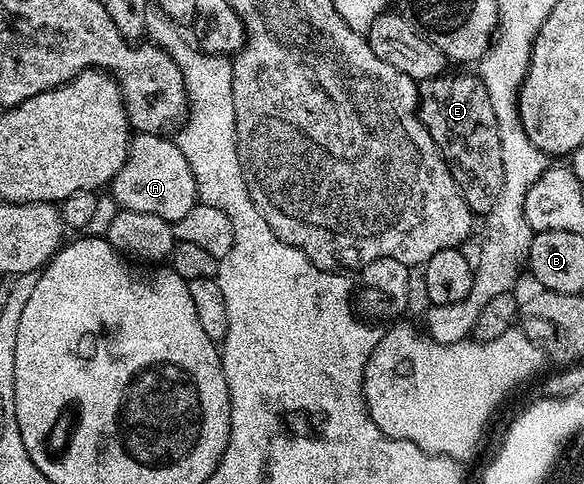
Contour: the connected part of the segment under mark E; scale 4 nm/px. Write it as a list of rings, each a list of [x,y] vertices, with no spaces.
[[[447,72],[437,74],[435,78],[423,78],[417,85],[418,119],[450,166],[450,174],[456,180],[470,211],[476,216],[485,216],[500,192],[504,171],[501,168],[496,115],[492,112],[484,84],[474,72]]]

